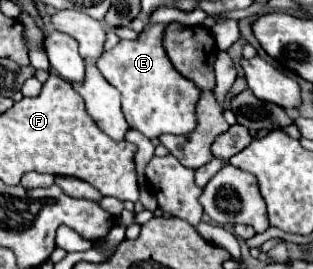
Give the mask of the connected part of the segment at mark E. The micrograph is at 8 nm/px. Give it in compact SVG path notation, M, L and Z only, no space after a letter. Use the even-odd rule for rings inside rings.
M165 23L147 25L137 41L119 41L97 61L101 75L121 93L123 115L129 127L141 131L149 139L163 133L187 135L197 125L195 105L201 91L191 81L181 77L177 69L173 69L161 43L165 29Z

